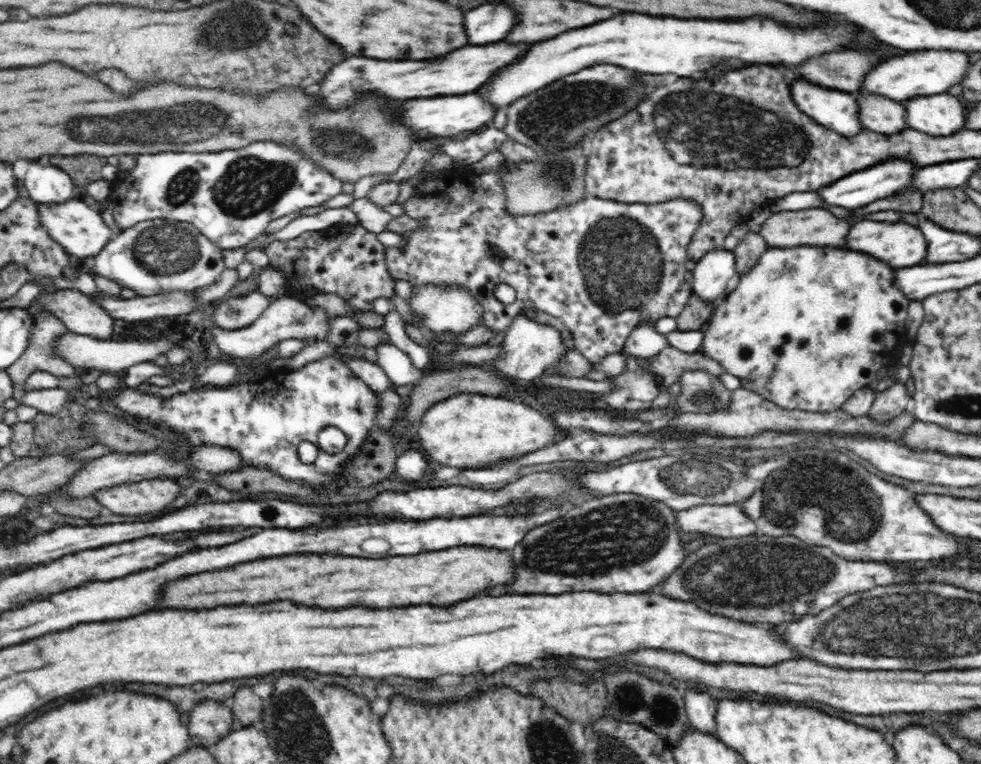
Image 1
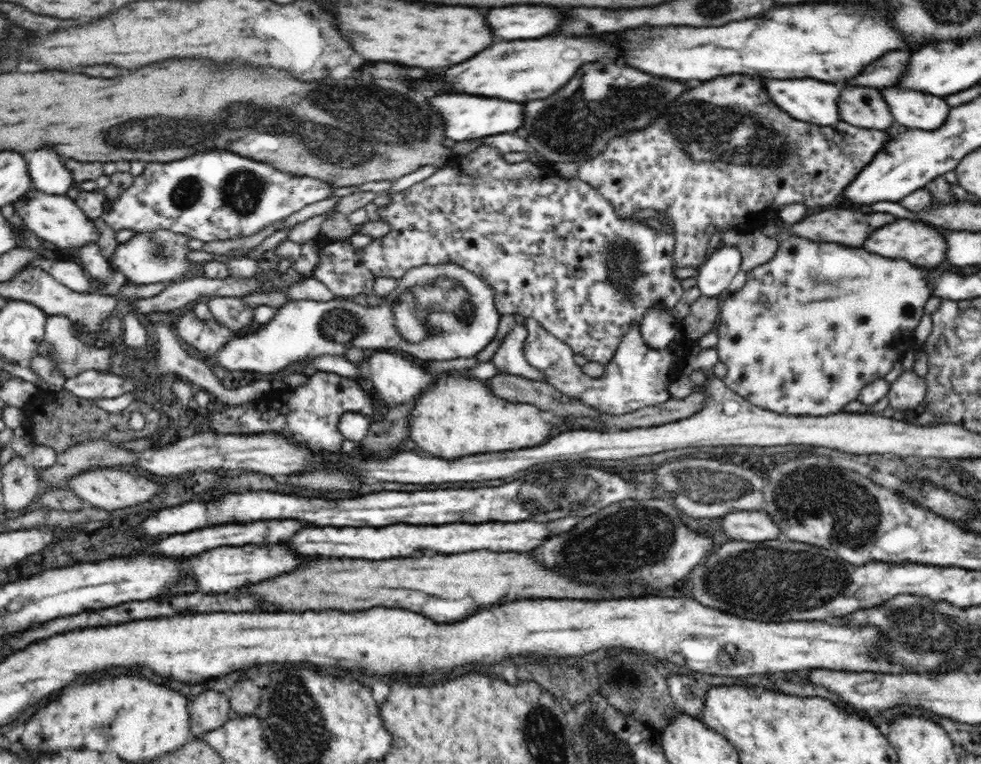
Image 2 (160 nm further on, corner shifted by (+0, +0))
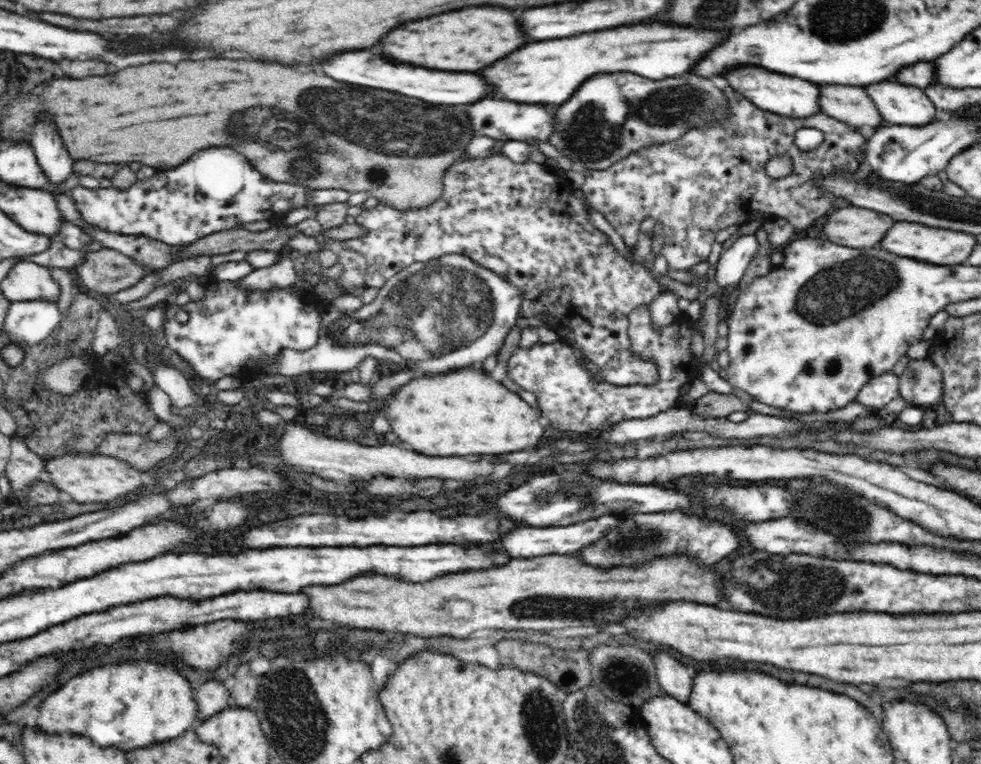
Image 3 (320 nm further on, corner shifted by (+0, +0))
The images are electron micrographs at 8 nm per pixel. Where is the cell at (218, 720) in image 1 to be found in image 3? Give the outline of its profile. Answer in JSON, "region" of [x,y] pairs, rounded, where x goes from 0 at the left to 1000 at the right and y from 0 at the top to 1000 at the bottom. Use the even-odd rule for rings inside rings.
{"region":[[[213,890],[204,897],[203,901],[197,902],[200,928],[202,928],[202,944],[210,942],[218,933],[234,924],[234,906],[226,893]]]}

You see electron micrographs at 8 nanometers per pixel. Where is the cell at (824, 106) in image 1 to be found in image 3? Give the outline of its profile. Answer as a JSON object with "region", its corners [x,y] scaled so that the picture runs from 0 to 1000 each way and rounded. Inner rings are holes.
{"region":[[[754,86],[748,89],[748,94],[738,94],[738,99],[742,113],[746,113],[746,118],[755,120],[758,128],[761,128],[778,145],[787,147],[792,151],[801,151],[812,156],[822,154],[829,149],[837,147],[835,131],[837,123],[832,110],[826,110],[822,105],[813,105],[807,99],[789,99],[789,94],[781,94],[777,89],[769,89],[769,86]]]}

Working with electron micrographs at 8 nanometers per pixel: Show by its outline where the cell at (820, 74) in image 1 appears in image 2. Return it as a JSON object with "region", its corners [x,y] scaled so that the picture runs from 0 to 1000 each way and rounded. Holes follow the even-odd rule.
{"region":[[[905,68],[905,73],[887,84],[881,92],[881,97],[871,102],[866,110],[869,113],[873,113],[873,110],[875,113],[891,113],[891,115],[911,113],[915,105],[919,105],[922,86],[926,79],[928,79],[926,68]]]}

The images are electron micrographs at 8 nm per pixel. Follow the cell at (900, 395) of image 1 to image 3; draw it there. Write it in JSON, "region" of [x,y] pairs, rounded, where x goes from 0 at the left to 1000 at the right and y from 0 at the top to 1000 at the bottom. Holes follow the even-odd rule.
{"region":[[[928,471],[915,495],[917,518],[928,530],[941,534],[960,527],[960,484],[949,471]]]}

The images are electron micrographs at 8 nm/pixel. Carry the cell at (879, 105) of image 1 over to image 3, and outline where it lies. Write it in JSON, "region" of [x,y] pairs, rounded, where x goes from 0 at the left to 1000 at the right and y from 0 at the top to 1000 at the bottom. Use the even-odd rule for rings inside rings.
{"region":[[[838,110],[835,118],[838,120],[835,131],[837,147],[852,157],[858,157],[874,169],[893,168],[903,161],[881,115]]]}

